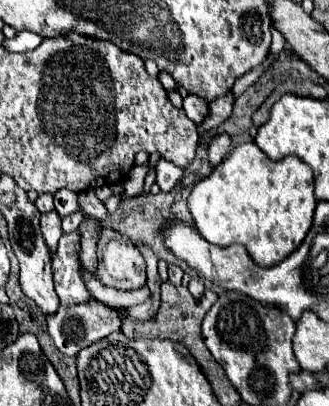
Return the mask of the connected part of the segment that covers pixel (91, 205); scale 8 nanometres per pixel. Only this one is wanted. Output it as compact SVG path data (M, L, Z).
M94 190L80 192L80 200L78 200L78 204L80 204L80 208L84 210L84 214L94 216L94 218L98 218L98 220L106 220L106 218L110 216L108 210L106 210L106 206L104 206L104 202L100 202L100 200L96 198Z

